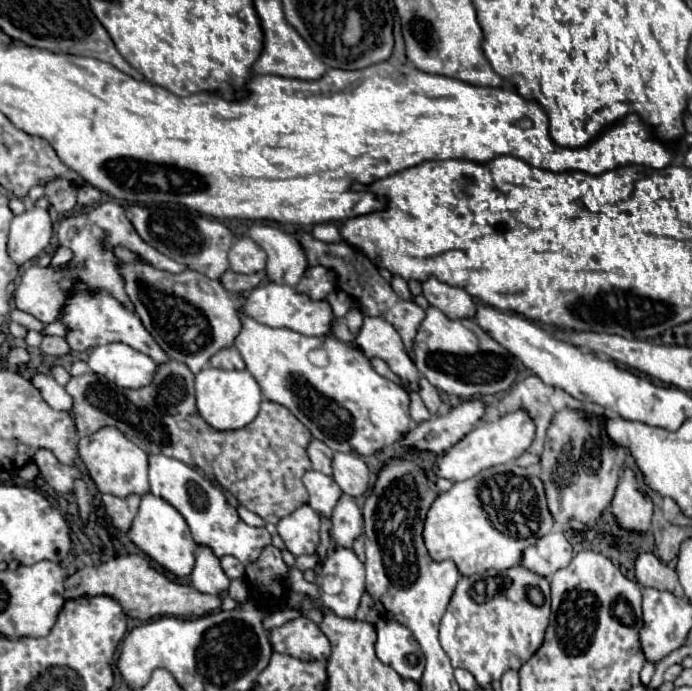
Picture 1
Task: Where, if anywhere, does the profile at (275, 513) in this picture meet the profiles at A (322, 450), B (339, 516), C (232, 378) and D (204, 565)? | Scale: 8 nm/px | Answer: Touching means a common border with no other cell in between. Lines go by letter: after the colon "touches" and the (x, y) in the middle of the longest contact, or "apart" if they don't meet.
A: touches (307, 455)
B: apart
C: touches (209, 423)
D: apart

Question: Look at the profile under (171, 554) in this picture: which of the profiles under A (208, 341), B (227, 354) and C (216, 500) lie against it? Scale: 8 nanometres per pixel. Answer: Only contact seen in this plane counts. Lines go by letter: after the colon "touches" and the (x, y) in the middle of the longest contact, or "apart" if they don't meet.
A: apart
B: apart
C: touches (178, 511)

